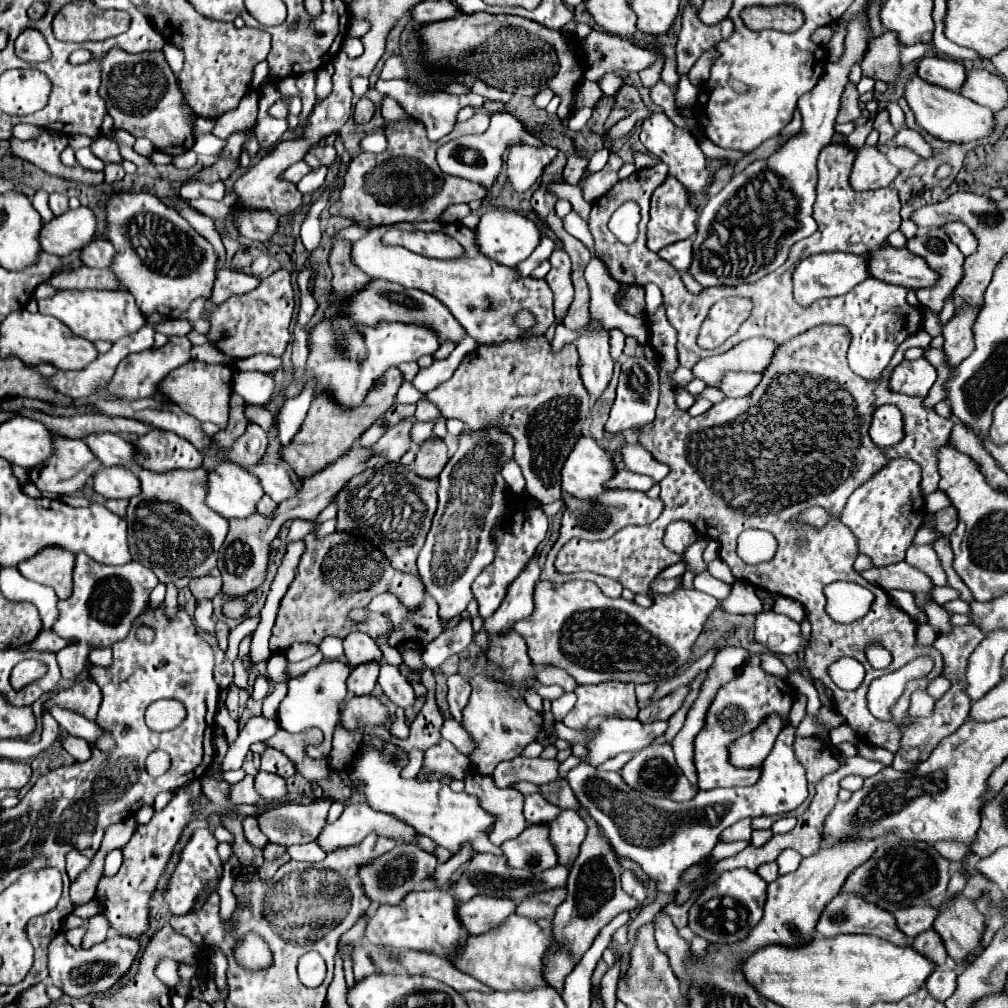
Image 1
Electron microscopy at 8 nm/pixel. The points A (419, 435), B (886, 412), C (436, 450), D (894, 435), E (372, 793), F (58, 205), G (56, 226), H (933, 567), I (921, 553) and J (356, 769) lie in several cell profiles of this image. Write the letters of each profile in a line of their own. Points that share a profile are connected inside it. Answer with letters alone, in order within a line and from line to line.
A
B D
C
E J
F
G
H I

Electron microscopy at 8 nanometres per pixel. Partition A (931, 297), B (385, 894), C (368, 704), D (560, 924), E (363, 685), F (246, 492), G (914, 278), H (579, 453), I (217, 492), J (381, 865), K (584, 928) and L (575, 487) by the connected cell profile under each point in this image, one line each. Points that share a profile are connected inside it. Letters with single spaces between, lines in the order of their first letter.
A
B J
C
D K
E
F I
G
H L

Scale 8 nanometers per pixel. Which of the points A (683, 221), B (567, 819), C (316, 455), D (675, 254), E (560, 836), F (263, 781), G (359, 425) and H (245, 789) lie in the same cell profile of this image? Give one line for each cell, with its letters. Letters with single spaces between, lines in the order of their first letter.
A
B E
C G
D
F
H

